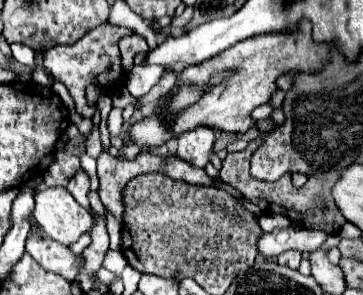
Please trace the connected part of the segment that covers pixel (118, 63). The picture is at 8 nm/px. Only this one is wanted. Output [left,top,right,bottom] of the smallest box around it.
[44,24,134,120]

